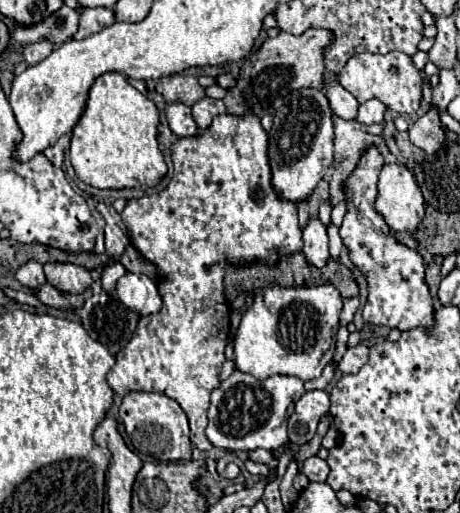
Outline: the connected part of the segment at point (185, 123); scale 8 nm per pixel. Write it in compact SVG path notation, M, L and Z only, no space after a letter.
M183 103L167 105L165 115L167 115L167 121L169 121L171 131L177 137L195 137L195 135L199 135L199 127L193 121L191 109L187 105L183 105Z

